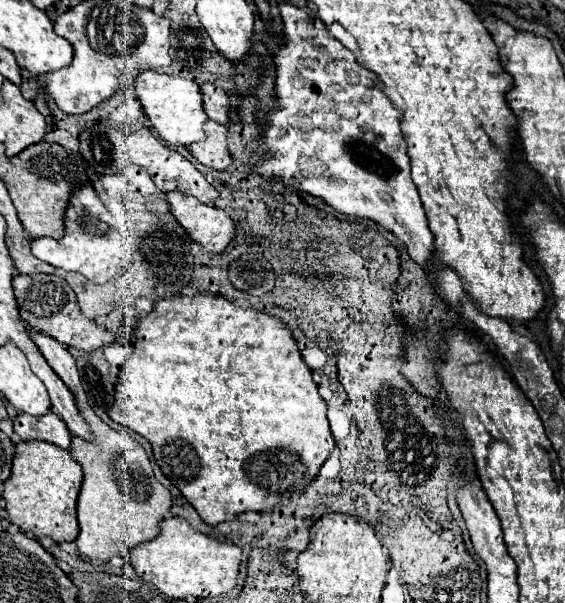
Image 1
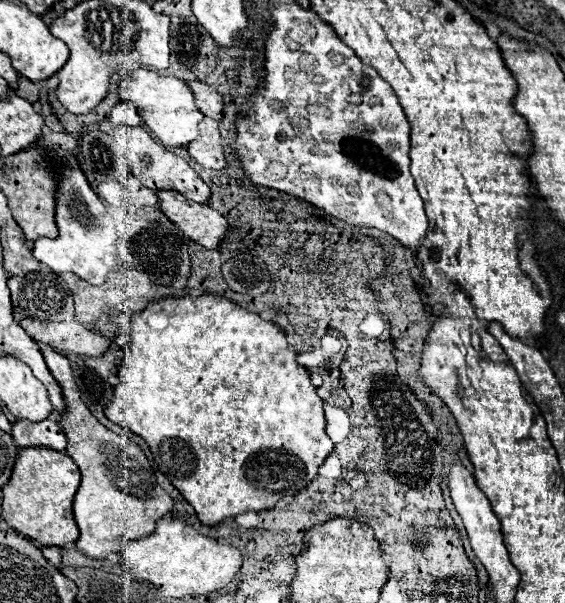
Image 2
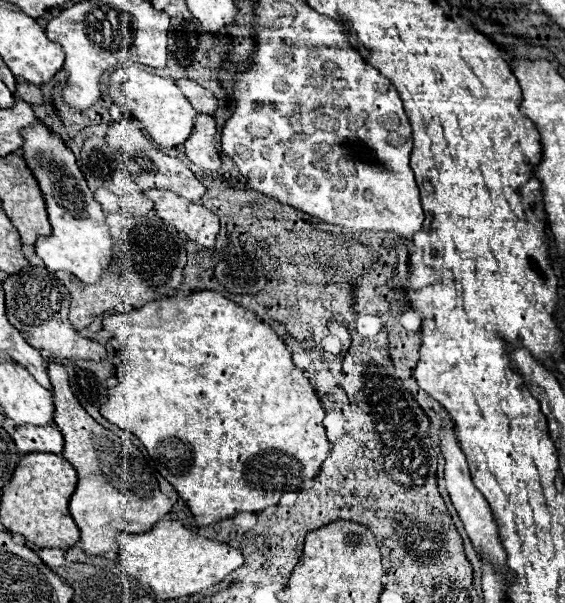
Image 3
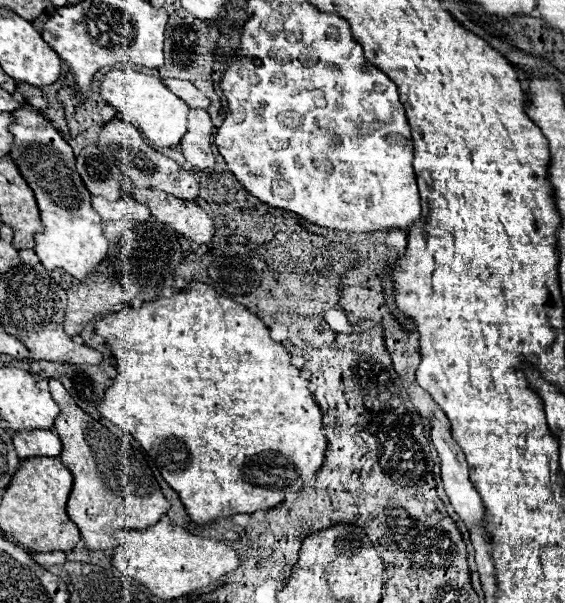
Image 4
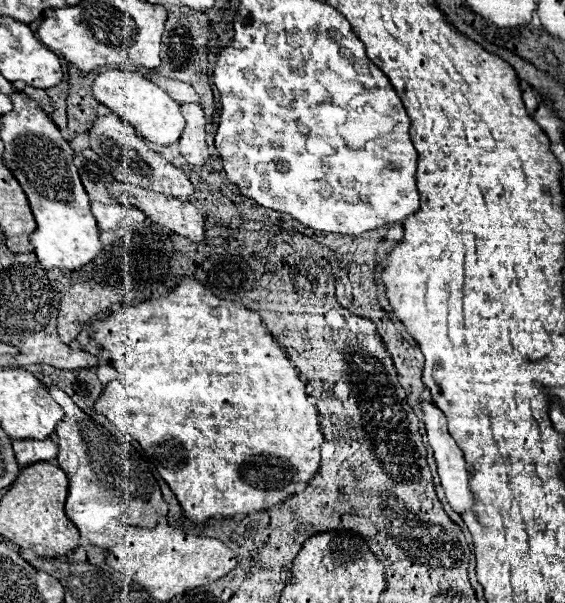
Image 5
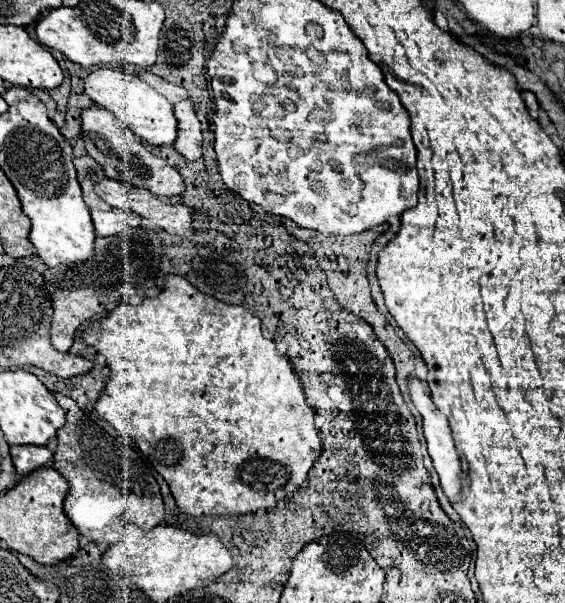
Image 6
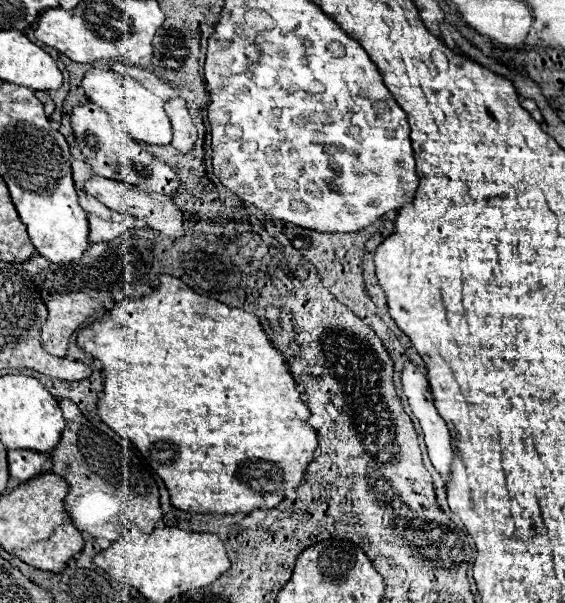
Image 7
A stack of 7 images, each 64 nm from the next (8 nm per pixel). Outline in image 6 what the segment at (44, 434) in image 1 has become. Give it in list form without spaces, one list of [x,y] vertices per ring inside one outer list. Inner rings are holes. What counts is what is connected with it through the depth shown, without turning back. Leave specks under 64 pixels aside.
[[[28,444],[28,446],[12,446],[10,448],[12,452],[12,460],[14,460],[14,468],[20,476],[48,464],[52,460],[52,450],[48,446],[34,446],[34,444]]]

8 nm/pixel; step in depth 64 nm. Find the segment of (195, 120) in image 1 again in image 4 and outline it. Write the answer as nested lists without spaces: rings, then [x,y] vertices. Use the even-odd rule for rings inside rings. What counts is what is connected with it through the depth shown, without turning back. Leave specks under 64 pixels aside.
[[[114,68],[104,76],[100,84],[100,96],[106,104],[118,110],[122,118],[130,120],[154,146],[174,148],[186,134],[190,108],[156,76],[148,76],[144,72],[136,72],[130,68]]]

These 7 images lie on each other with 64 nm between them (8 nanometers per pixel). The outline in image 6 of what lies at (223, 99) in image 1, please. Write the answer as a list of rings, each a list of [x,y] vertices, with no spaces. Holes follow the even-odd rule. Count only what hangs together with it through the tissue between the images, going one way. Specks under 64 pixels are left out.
[[[136,72],[136,74],[138,74],[146,84],[150,84],[150,86],[156,88],[160,94],[164,94],[170,102],[178,102],[178,100],[188,100],[188,98],[190,98],[188,90],[186,90],[184,86],[180,86],[180,84],[168,82],[168,80],[160,78],[160,76],[152,74],[152,72]]]

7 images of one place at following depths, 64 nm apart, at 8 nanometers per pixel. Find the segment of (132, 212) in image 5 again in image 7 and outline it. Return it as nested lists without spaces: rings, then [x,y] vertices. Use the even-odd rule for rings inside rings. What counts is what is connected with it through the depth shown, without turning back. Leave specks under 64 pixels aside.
[[[90,214],[88,216],[88,222],[90,222],[90,242],[108,242],[108,240],[114,240],[118,238],[124,230],[132,228],[134,226],[134,218],[132,216],[120,216],[116,214],[114,218],[110,220],[104,220],[100,216],[94,216]]]

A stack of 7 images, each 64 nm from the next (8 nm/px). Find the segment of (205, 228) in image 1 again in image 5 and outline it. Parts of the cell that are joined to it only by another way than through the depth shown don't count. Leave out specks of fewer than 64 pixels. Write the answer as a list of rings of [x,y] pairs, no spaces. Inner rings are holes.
[[[112,182],[108,186],[110,194],[120,202],[120,204],[130,204],[130,206],[136,206],[140,210],[146,212],[146,216],[156,222],[156,224],[164,224],[166,228],[170,228],[172,232],[192,240],[192,242],[202,242],[206,238],[206,224],[204,224],[204,218],[202,214],[198,212],[198,208],[194,204],[190,204],[188,200],[178,200],[178,198],[170,198],[170,196],[164,196],[160,192],[150,192],[146,188],[138,188],[138,186],[132,186],[132,184],[124,184],[124,182]]]

